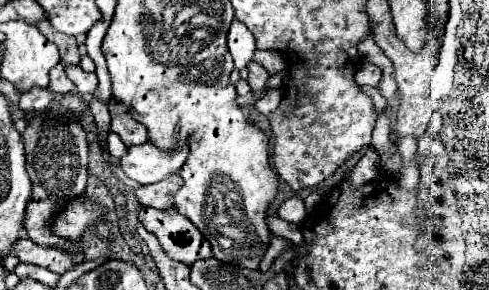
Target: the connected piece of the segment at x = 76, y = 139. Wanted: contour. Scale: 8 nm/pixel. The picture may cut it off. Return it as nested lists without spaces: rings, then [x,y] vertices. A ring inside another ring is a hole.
[[[54,102],[52,108],[44,110],[44,116],[32,116],[28,120],[28,128],[22,134],[24,150],[26,150],[26,170],[32,180],[32,196],[26,208],[26,234],[38,246],[58,248],[70,254],[78,252],[78,246],[66,238],[52,234],[54,218],[68,206],[70,200],[84,196],[86,178],[88,178],[88,140],[86,132],[78,118],[60,110]]]

